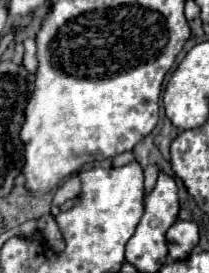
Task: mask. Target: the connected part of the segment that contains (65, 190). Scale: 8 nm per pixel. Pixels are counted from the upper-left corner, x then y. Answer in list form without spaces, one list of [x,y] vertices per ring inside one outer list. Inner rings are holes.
[[[73,174],[71,178],[65,180],[65,184],[55,192],[55,198],[53,198],[53,204],[55,206],[61,206],[65,200],[69,198],[75,198],[77,194],[81,192],[81,182],[79,182],[79,174]]]

